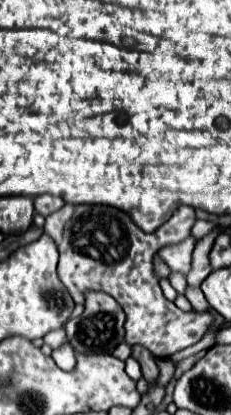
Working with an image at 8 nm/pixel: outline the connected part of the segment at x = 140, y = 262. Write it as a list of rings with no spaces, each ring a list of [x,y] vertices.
[[[65,203],[59,211],[55,211],[55,215],[49,215],[47,221],[65,223],[61,239],[57,241],[61,283],[77,303],[83,303],[83,293],[87,289],[101,289],[109,293],[127,315],[124,338],[127,344],[143,345],[155,357],[169,359],[205,335],[213,317],[209,313],[183,313],[175,307],[175,303],[167,301],[159,285],[161,279],[155,275],[153,267],[153,257],[163,245],[179,243],[191,235],[191,227],[195,223],[193,207],[177,207],[173,217],[155,233],[145,233],[125,211],[117,211],[109,205]]]

